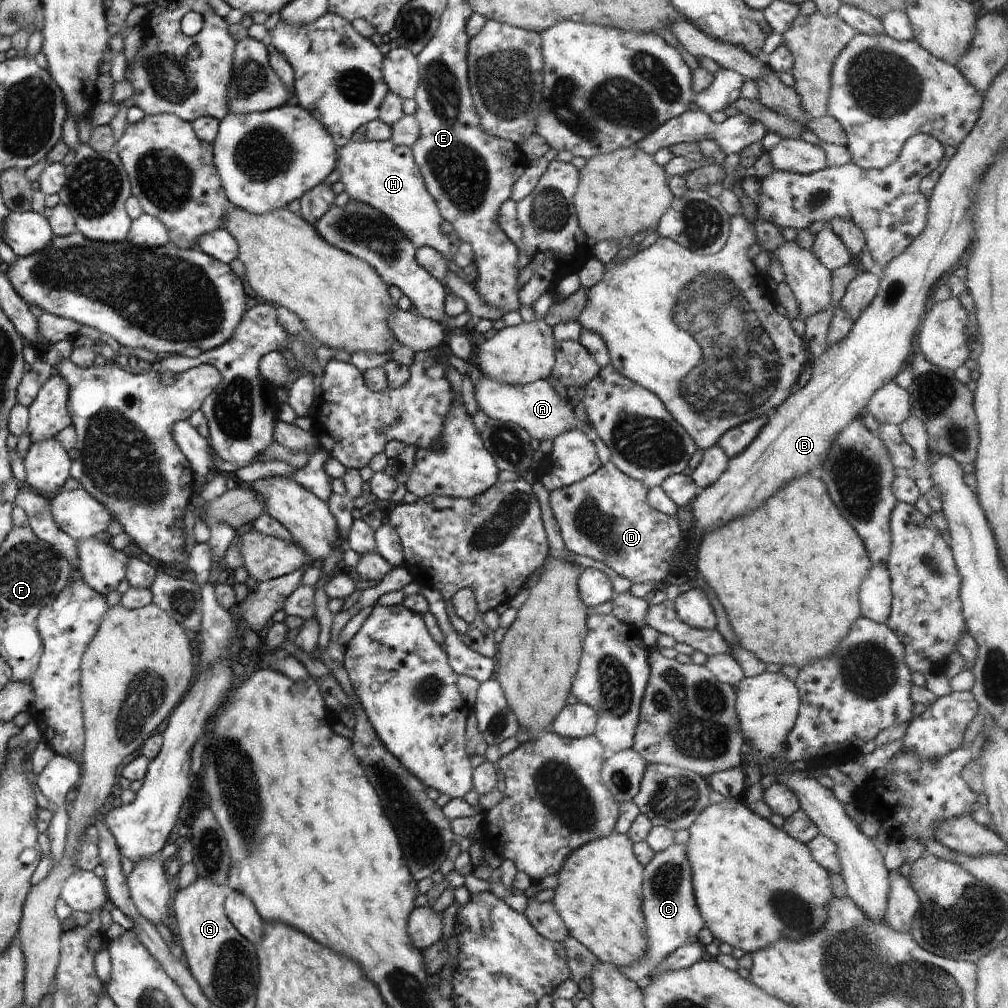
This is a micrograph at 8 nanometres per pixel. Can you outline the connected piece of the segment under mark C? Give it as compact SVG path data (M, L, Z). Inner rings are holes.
M674 843L662 852L655 853L643 870L643 915L648 939L647 954L633 967L618 969L634 982L650 976L652 969L663 958L685 944L699 940L699 932L705 928L703 916L695 899L692 869L687 857L687 844Z

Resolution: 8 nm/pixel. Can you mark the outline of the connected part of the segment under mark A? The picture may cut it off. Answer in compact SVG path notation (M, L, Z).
M482 374L480 383L475 386L475 396L480 410L485 412L490 419L500 419L517 424L527 430L530 438L536 438L540 442L542 440L554 441L559 434L574 429L584 431L591 441L599 438L594 427L579 420L574 415L574 408L569 400L562 399L546 379L540 379L527 385L507 385Z

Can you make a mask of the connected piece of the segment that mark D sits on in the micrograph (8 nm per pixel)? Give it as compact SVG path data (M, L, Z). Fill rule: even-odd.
M607 464L590 476L567 487L553 490L549 495L550 506L559 526L565 547L574 554L581 554L604 562L616 574L627 578L631 583L660 584L671 570L670 562L680 546L682 534L676 516L668 516L653 509L647 501L648 489L643 482L630 478L614 464Z

